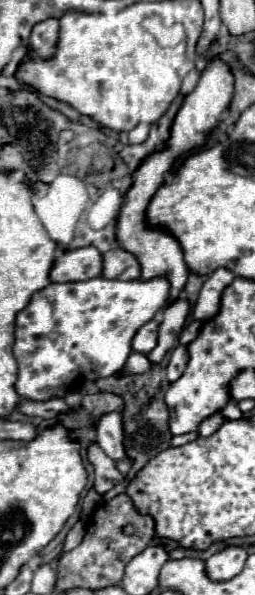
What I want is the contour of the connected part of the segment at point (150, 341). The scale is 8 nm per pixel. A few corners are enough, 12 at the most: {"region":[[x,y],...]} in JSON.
{"region":[[158,320],[144,324],[132,350],[152,352],[158,344]]}

